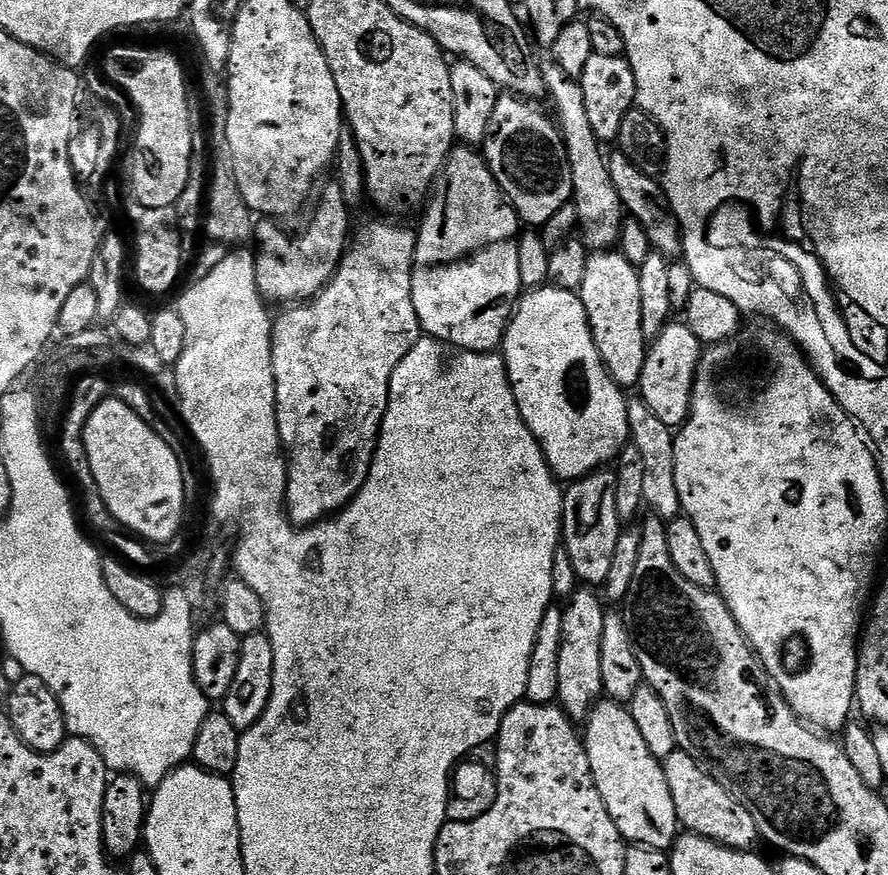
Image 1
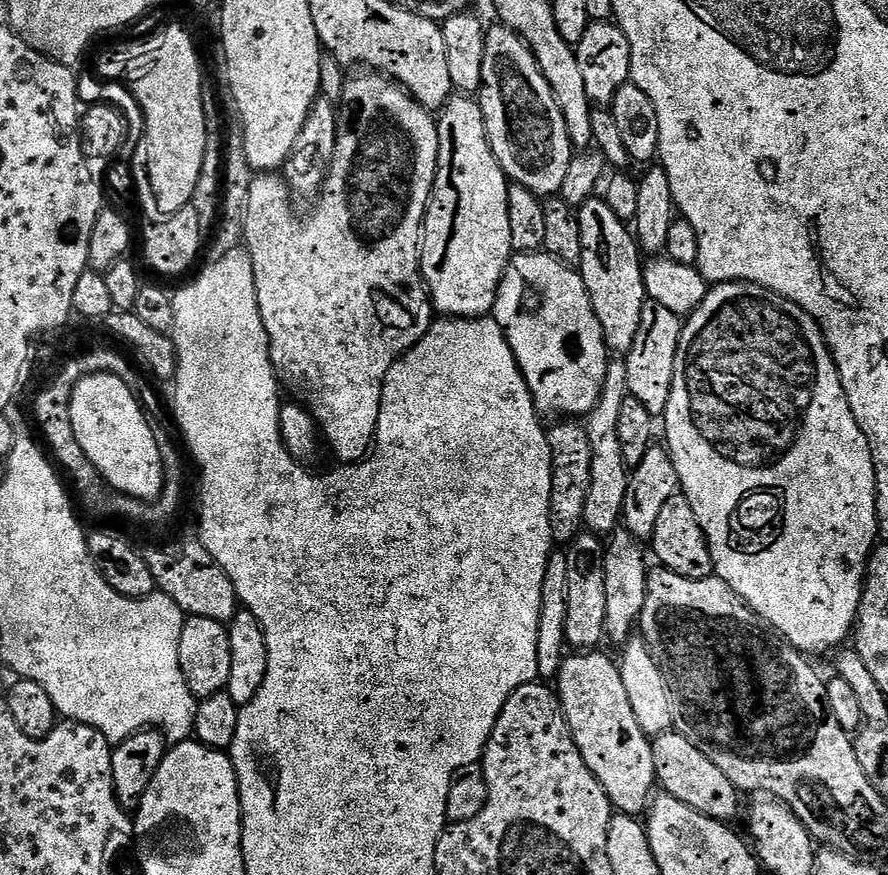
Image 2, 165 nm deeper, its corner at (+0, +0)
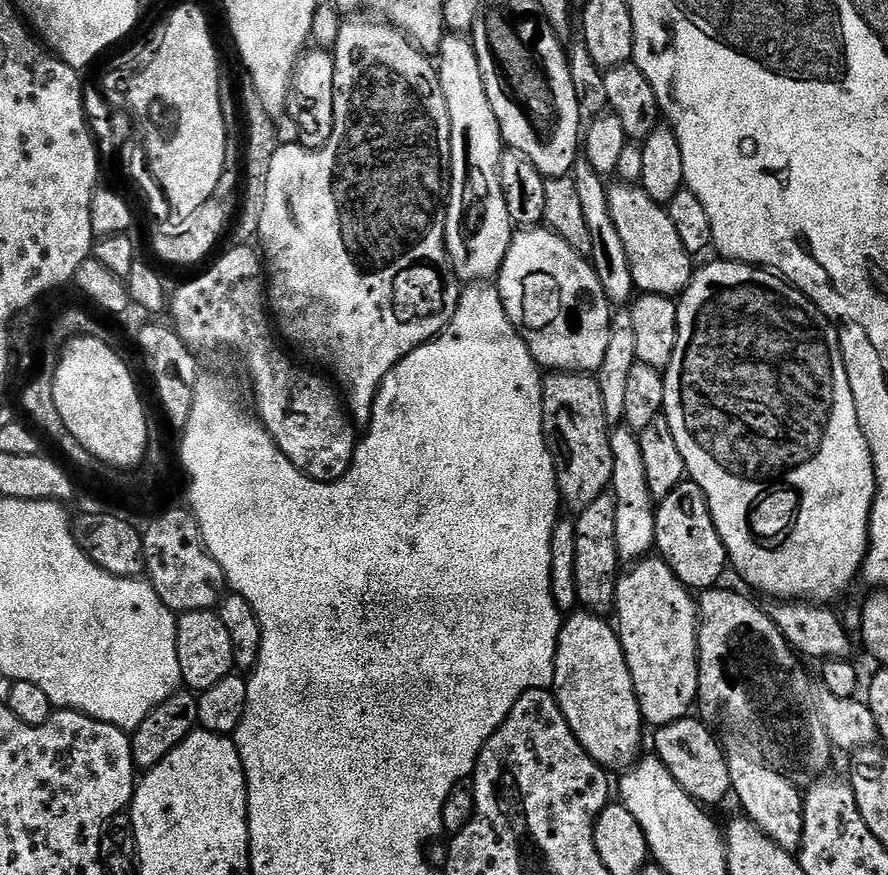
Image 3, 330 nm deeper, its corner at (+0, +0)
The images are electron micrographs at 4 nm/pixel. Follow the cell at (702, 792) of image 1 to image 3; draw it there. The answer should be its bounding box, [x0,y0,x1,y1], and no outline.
[654,715,732,804]

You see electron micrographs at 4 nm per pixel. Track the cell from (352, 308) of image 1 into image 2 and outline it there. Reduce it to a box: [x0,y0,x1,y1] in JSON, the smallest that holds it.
[243,74,438,465]

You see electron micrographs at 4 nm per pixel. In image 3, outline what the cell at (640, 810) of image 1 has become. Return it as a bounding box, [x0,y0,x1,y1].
[554,610,646,770]

